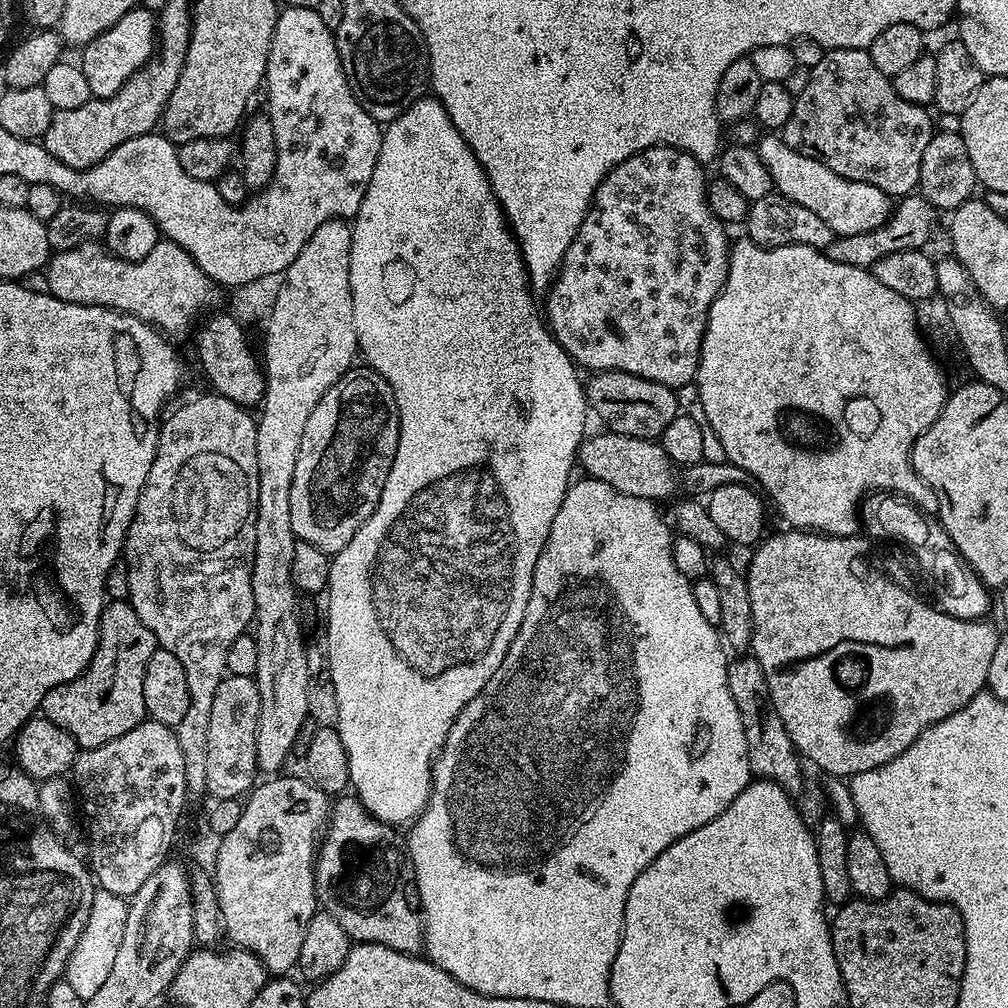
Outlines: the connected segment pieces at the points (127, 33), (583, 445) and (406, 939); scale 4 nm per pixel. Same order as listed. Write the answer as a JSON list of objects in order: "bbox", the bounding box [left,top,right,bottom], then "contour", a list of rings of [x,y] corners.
[{"bbox":[78,6,158,100],"contour":[[[147,6],[132,8],[110,30],[98,34],[98,38],[83,45],[84,52],[78,57],[82,74],[90,86],[93,97],[105,100],[113,96],[124,83],[152,59],[158,48],[158,20]]]},{"bbox":[578,430,678,502],"contour":[[[607,430],[601,433],[601,436],[589,435],[580,443],[578,464],[584,467],[585,477],[606,482],[606,486],[627,496],[653,502],[660,502],[663,496],[677,495],[678,468],[666,454],[663,444]]]},{"bbox":[316,794,426,953],"contour":[[[344,794],[337,800],[331,805],[328,827],[316,854],[319,907],[346,930],[349,941],[419,953],[426,944],[424,921],[421,913],[408,905],[414,876],[401,841],[396,841],[397,829],[371,816],[355,795]]]}]

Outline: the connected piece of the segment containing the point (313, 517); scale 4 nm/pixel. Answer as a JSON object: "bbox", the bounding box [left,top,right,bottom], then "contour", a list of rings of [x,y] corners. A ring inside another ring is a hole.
{"bbox":[290,366,400,554],"contour":[[[353,366],[326,394],[322,394],[322,402],[314,406],[314,414],[306,421],[306,430],[302,430],[302,446],[298,446],[298,466],[294,466],[294,486],[290,486],[290,526],[294,526],[294,534],[297,540],[310,542],[310,546],[318,546],[318,550],[329,554],[335,554],[354,538],[354,534],[374,514],[378,502],[382,498],[382,490],[386,486],[386,478],[390,474],[390,466],[394,466],[394,458],[398,450],[398,438],[400,437],[400,415],[396,409],[396,399],[390,390],[390,386],[379,374],[367,366]]]}

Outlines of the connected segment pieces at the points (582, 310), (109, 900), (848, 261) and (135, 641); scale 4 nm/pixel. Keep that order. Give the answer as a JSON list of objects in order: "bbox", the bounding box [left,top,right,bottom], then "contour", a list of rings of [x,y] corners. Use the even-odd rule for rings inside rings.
[{"bbox":[546,144,730,390],"contour":[[[655,144],[654,147],[642,150],[630,158],[626,158],[626,162],[614,166],[614,170],[610,170],[610,174],[606,174],[606,178],[598,186],[598,190],[594,195],[592,195],[592,205],[588,207],[588,213],[582,222],[582,226],[578,230],[578,234],[574,234],[574,242],[570,242],[570,246],[564,255],[564,261],[560,263],[560,271],[557,272],[555,281],[546,296],[546,299],[548,299],[548,312],[546,308],[547,327],[550,329],[552,335],[556,337],[556,341],[565,348],[568,355],[572,357],[573,361],[575,361],[581,369],[592,368],[588,370],[591,370],[593,373],[618,371],[625,372],[626,374],[634,374],[638,378],[646,378],[650,382],[658,382],[662,386],[666,386],[673,390],[680,390],[683,384],[691,385],[693,381],[695,381],[696,371],[700,365],[700,347],[702,346],[704,331],[706,330],[708,311],[714,302],[714,298],[718,298],[718,294],[726,282],[726,274],[728,273],[728,253],[730,251],[730,239],[728,240],[729,229],[714,214],[714,210],[710,210],[710,206],[708,205],[708,180],[706,179],[706,175],[704,176],[704,172],[706,172],[705,165],[695,160],[689,152],[683,152],[681,148],[671,148],[665,144]]]},{"bbox":[63,890,128,1000],"contour":[[[98,890],[94,894],[94,902],[90,906],[90,918],[74,946],[64,968],[63,979],[68,981],[83,1000],[88,1000],[102,987],[102,982],[114,970],[114,957],[118,954],[118,945],[122,942],[122,930],[126,930],[126,914],[128,913],[128,900],[118,894],[110,894]]]},{"bbox":[826,194,937,269],"contour":[[[909,194],[893,207],[885,224],[874,230],[866,230],[862,234],[836,236],[826,249],[826,254],[834,262],[842,262],[846,266],[858,266],[871,269],[878,258],[886,258],[886,254],[894,254],[898,250],[911,248],[923,249],[924,243],[932,236],[932,227],[936,224],[937,209],[919,194]]]},{"bbox":[42,600,157,749],"contour":[[[127,600],[105,603],[92,661],[78,678],[46,694],[42,715],[54,722],[54,726],[62,726],[81,749],[97,748],[106,742],[114,742],[114,738],[122,738],[126,730],[134,730],[134,726],[146,718],[142,678],[146,678],[146,666],[157,647],[150,626],[138,618]]]}]

